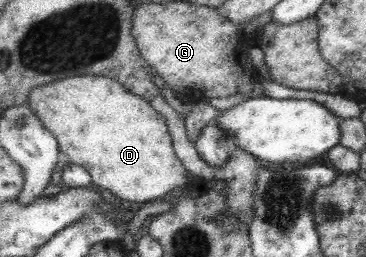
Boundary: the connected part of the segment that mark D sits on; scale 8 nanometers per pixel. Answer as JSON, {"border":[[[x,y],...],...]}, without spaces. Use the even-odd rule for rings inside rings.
{"border":[[[73,75],[31,88],[27,103],[36,114],[36,117],[42,122],[41,126],[55,137],[55,140],[58,142],[58,149],[67,157],[67,162],[82,166],[87,171],[87,174],[89,174],[92,184],[101,189],[109,190],[109,192],[121,200],[127,200],[127,202],[149,202],[163,199],[165,194],[171,191],[175,193],[176,189],[181,188],[180,186],[189,181],[189,178],[186,178],[186,168],[178,157],[175,156],[173,141],[169,131],[167,131],[163,116],[151,108],[143,97],[135,96],[134,93],[123,88],[119,81],[99,75]]]}

